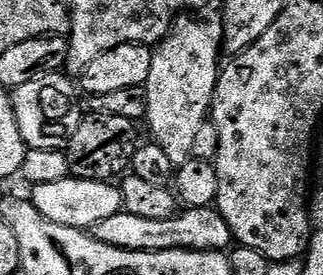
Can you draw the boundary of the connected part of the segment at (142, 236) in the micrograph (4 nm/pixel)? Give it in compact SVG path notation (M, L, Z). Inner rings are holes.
M184 208L166 220L142 220L142 216L130 216L121 212L106 220L101 220L99 224L94 224L90 233L102 244L142 252L151 250L219 250L224 252L234 242L230 224L226 224L226 220L215 208L198 208L197 210Z

